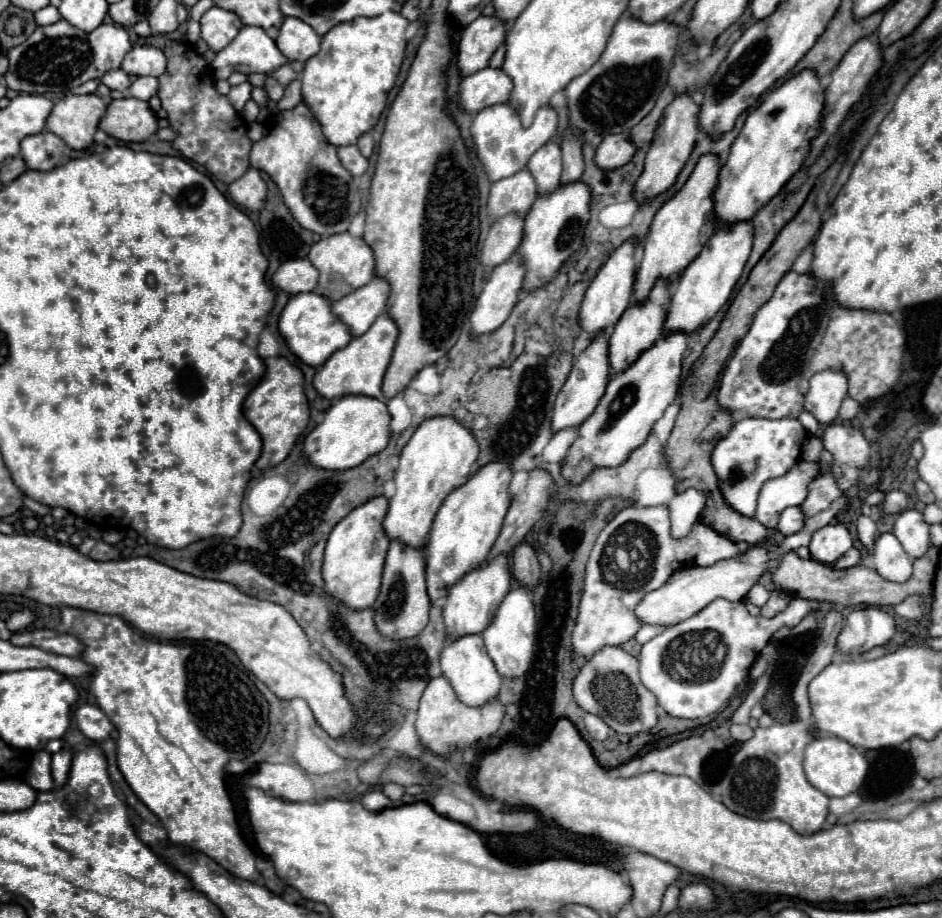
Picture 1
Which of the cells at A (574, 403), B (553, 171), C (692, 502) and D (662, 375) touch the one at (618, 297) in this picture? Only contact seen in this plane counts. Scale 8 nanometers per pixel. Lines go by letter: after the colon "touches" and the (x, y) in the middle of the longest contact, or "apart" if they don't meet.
A: touches (597, 335)
B: apart
C: apart
D: apart

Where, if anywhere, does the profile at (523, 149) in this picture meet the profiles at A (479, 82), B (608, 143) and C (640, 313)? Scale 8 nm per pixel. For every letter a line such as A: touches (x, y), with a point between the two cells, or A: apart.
A: touches (491, 105)
B: apart
C: apart

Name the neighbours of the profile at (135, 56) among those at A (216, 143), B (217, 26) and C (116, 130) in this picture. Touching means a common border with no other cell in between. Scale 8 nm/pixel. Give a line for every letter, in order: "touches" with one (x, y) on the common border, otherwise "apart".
A: touches (161, 51)
B: apart
C: apart

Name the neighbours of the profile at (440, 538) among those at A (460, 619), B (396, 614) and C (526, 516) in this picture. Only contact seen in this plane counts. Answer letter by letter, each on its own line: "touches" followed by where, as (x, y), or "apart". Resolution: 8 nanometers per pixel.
A: touches (461, 578)
B: touches (425, 578)
C: touches (499, 532)

